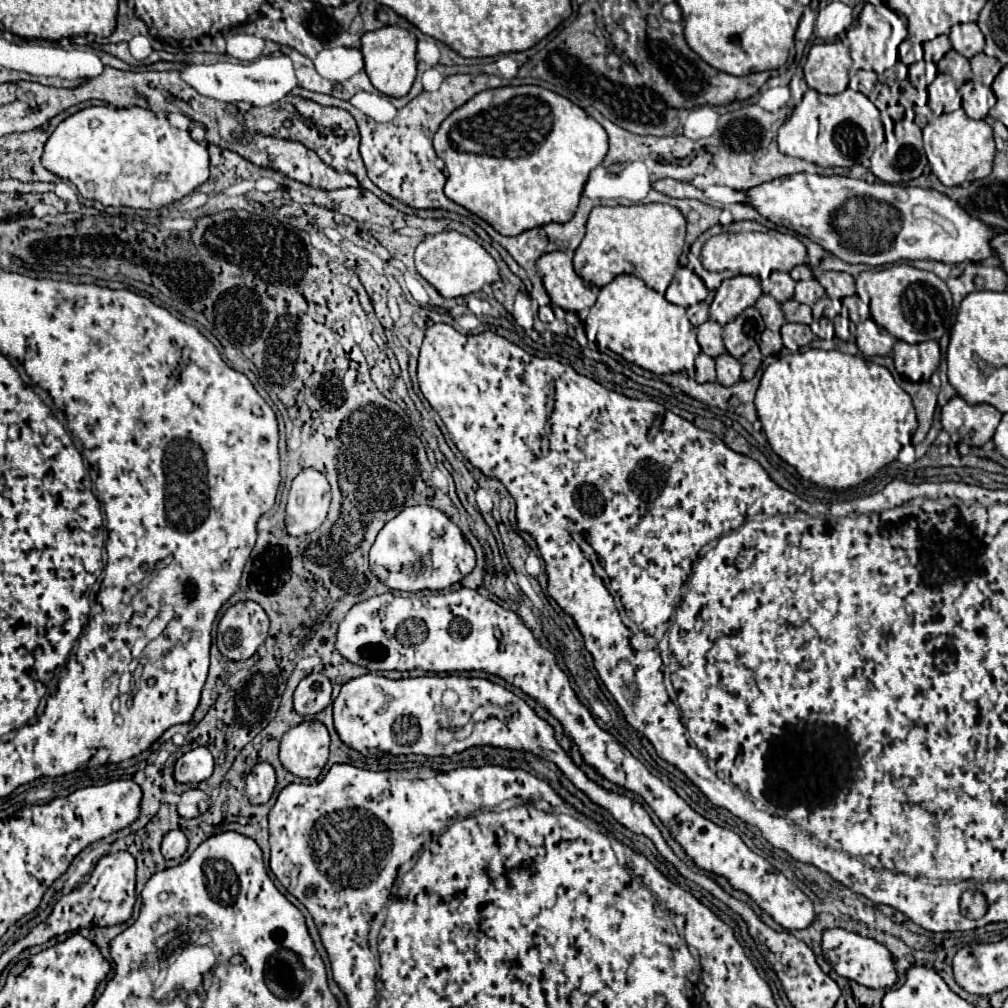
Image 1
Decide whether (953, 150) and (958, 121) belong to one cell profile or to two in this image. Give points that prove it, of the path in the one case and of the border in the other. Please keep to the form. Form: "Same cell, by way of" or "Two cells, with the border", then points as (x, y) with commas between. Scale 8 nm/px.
Same cell, by way of (942, 138)

